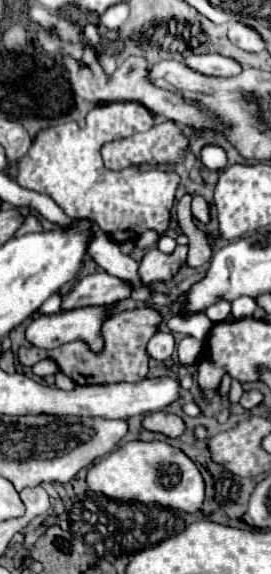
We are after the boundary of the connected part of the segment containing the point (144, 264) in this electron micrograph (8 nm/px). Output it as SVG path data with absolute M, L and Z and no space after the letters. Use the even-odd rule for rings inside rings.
M177 246L171 254L163 254L157 248L151 248L139 262L141 284L151 288L155 282L173 280L175 274L187 264L187 252L189 246Z

